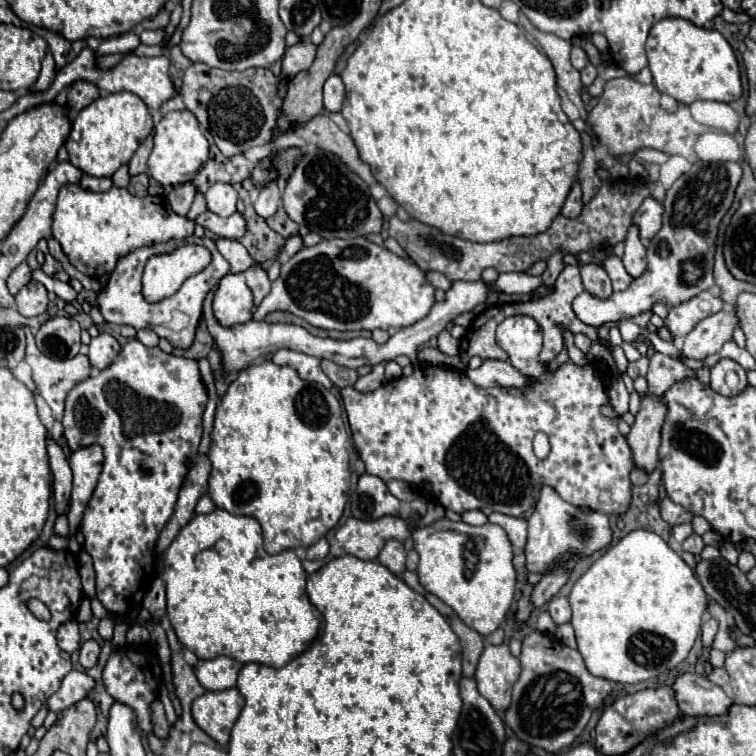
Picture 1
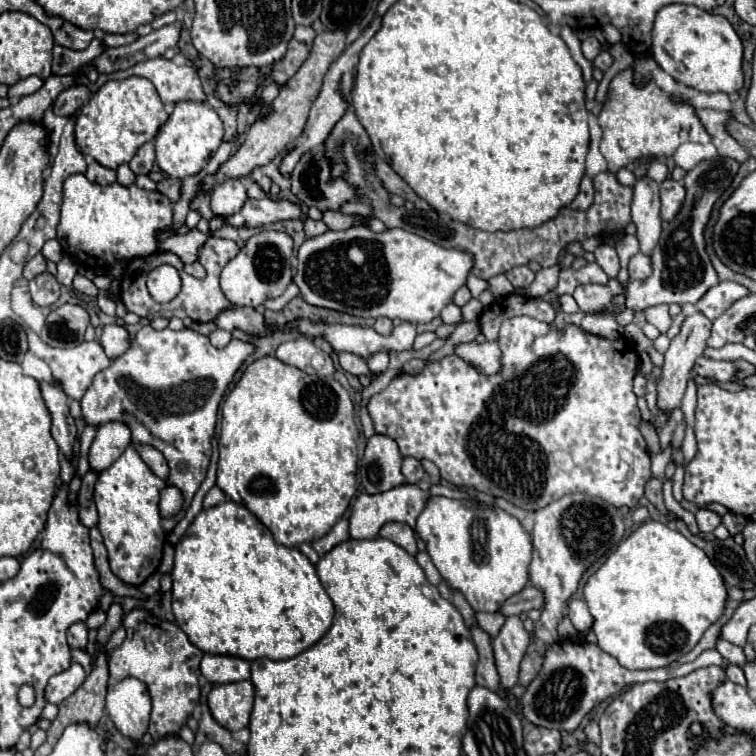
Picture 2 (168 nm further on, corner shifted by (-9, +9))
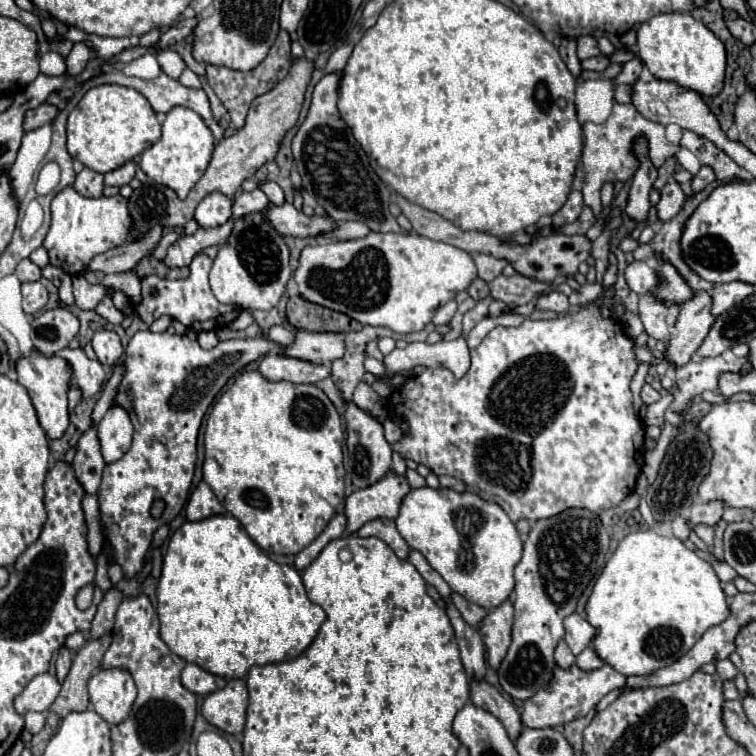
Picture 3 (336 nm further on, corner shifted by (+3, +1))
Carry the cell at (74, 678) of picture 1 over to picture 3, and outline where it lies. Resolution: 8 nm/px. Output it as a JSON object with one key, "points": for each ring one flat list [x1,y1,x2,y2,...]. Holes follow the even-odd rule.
{"points":[[38,674,20,696,16,696,14,706,20,714,26,712,46,712,52,702,56,700,56,696,60,694,62,684,58,682,56,676,52,674]]}

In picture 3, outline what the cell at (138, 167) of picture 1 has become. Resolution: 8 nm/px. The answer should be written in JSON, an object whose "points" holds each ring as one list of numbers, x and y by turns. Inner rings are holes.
{"points":[[130,160,124,166,104,174,104,184,106,186,124,186,124,184,128,184,134,178,134,172,136,172,136,162]]}

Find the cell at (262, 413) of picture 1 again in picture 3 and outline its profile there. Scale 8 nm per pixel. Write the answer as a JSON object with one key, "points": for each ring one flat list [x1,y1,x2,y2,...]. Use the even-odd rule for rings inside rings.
{"points":[[246,370,236,376,234,384,216,400,208,414,208,424,206,424,206,456,204,456,204,482,212,488,220,504,242,522,244,530,248,536,266,552,270,554,298,554,302,548,306,548,330,522,330,518,336,514,336,508,344,500,344,466,342,466,342,442,344,442,344,432,342,432,342,422,340,416,334,408,334,404,328,400,328,396,314,384,292,384,292,382,270,382,266,380,258,370]]}

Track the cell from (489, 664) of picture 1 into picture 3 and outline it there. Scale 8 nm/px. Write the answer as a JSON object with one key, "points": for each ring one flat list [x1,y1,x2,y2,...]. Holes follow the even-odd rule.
{"points":[[506,600,498,608,494,608,478,628,478,632,480,632,480,636,482,636,484,644,486,644,488,666,492,670,498,670,498,666,502,664,502,660,504,660,508,648,510,648,512,620,514,620,514,608]]}

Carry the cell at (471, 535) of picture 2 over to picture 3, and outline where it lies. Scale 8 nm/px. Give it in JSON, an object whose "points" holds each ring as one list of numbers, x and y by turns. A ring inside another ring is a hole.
{"points":[[424,486,424,488,408,492,408,496,402,502,400,514,394,522,400,536,408,542,408,546,412,550,418,550,428,560,428,564,448,582,452,592,488,610,498,608,512,594,514,566,522,558,522,540,518,536,516,526,512,524,512,520,506,516,506,512,500,506,486,502,480,496,470,492,458,494,448,488,432,490]]}

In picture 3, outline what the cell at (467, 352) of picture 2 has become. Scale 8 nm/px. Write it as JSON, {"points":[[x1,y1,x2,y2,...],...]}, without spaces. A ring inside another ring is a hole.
{"points":[[464,338,452,342,412,342,406,348,396,348,384,358,384,366,390,374,398,374,404,370,412,370,414,366,442,366,448,368,456,378,462,378,470,370,470,350]]}

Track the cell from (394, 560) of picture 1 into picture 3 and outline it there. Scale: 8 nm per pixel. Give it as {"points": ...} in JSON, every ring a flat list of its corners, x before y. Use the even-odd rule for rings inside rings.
{"points":[[372,520,368,524,364,524,360,530,358,530,358,536,360,538,370,538,370,536,376,536,380,540,384,540,392,550,394,554,400,558,400,560,408,560,408,554,410,554,410,546,404,542,404,538,398,534,396,530,396,524,392,520]]}

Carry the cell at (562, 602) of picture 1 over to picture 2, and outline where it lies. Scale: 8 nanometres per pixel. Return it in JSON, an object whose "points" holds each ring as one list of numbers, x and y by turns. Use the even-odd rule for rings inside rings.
{"points":[[574,598,574,600,570,602,568,618,572,620,574,628,576,628,580,634,584,634,584,636,588,634,588,630,592,628,592,622,594,622,594,618,592,618,592,614,590,614,586,602,584,602,584,600,578,600,578,598]]}

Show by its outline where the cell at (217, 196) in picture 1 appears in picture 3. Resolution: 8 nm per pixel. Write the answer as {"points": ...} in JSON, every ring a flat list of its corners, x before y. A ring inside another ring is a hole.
{"points":[[212,192,198,204,194,218,202,228,212,228,224,224,230,218,230,210,232,210,232,198,220,192]]}

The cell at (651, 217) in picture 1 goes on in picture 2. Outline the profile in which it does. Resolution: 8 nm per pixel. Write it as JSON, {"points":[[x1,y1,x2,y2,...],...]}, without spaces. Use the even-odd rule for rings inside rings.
{"points":[[672,178,660,184,660,200,662,200,662,218,672,220,684,202,684,184]]}

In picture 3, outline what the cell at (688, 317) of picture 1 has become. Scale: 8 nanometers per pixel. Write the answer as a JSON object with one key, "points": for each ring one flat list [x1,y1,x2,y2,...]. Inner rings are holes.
{"points":[[728,282,728,284,718,284,714,286,714,290,710,292,712,296,712,316,720,316,722,312,726,312,728,308,732,308,734,304,742,302,744,298,748,298,752,294,754,286,748,286,744,282]]}

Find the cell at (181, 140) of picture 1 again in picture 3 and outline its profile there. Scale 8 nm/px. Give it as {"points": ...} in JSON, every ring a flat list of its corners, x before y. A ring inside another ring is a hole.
{"points":[[176,106,165,114,165,119,159,121,162,134,160,140,142,152,140,168,156,184,168,186,176,190,180,198,186,198,210,162,210,156,214,150,214,138,210,128,204,124,204,120,190,108]]}

